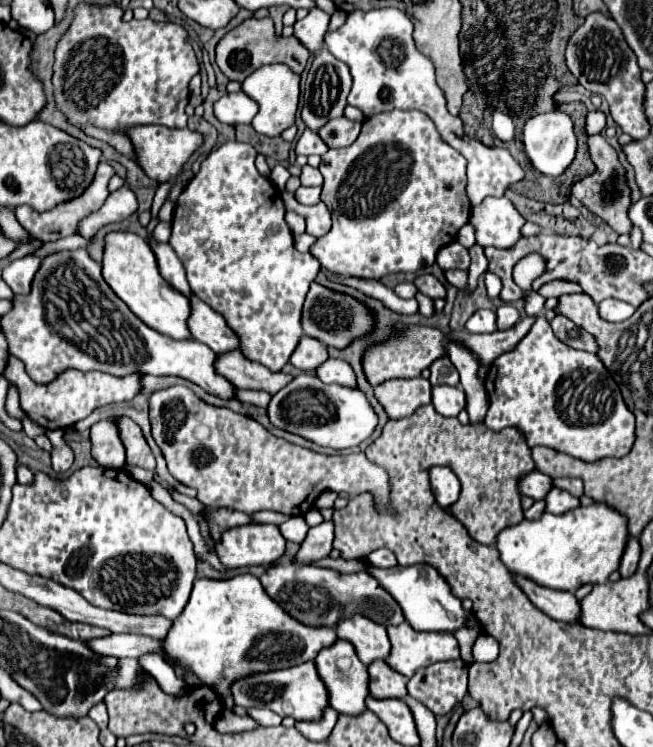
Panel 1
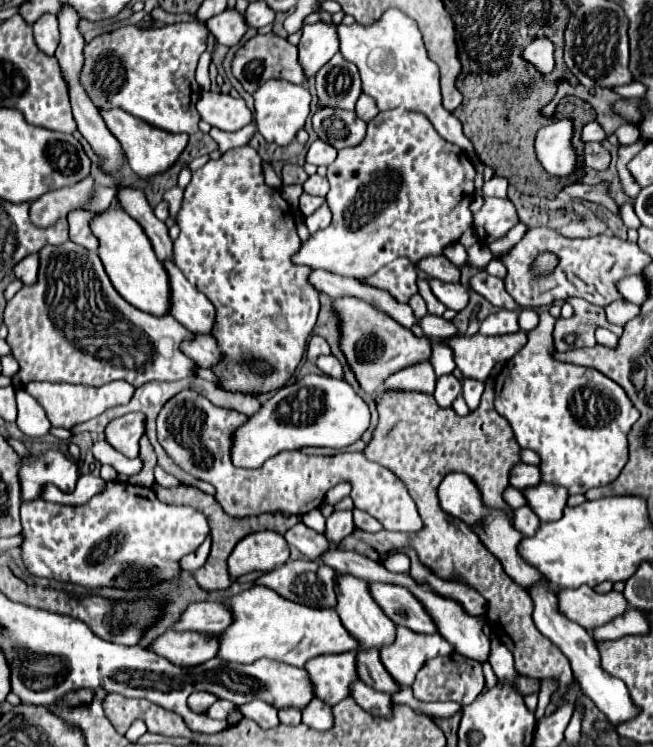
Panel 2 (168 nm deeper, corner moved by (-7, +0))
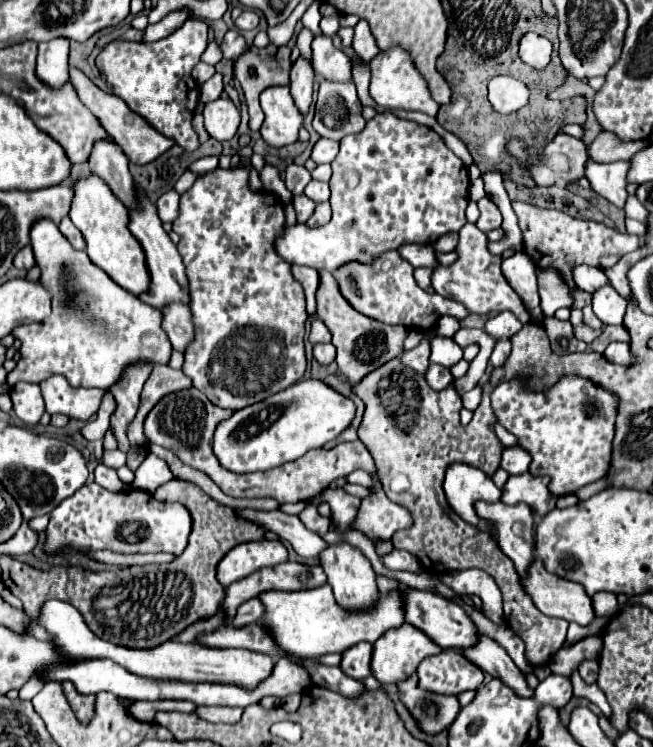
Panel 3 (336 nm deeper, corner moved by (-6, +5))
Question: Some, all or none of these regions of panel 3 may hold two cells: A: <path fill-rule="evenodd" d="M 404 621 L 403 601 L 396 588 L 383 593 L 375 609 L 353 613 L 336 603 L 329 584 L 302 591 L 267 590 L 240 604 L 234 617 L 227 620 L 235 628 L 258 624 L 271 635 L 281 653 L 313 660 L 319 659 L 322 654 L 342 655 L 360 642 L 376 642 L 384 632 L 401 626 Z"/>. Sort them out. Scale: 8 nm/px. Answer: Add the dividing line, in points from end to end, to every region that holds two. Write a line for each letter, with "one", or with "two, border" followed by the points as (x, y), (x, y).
A: two, border (257, 596), (263, 611), (255, 623)

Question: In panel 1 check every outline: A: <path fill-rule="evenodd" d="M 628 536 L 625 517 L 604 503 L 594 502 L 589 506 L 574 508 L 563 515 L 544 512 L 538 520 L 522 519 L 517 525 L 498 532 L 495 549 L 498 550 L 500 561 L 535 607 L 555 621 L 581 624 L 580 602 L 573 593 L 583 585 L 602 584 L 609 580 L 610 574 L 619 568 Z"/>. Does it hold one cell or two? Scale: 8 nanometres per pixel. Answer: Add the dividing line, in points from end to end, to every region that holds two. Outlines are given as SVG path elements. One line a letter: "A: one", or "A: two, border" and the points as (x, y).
A: two, border (513, 576), (518, 575), (528, 578), (539, 585), (557, 590), (566, 590), (572, 593)

